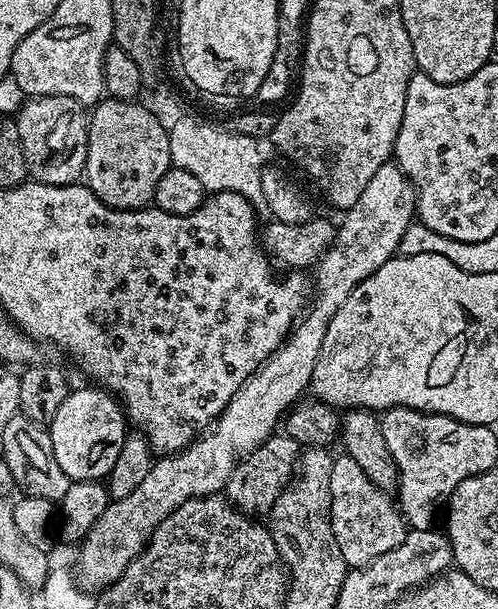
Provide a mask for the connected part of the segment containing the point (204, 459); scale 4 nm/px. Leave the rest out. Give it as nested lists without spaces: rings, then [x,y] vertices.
[[[396,162],[385,163],[375,177],[371,177],[359,201],[344,212],[345,220],[341,227],[339,223],[336,228],[332,245],[315,264],[317,283],[315,279],[311,306],[285,336],[277,352],[262,363],[254,375],[247,377],[239,393],[231,397],[223,413],[204,434],[182,451],[158,458],[147,477],[143,477],[143,482],[133,492],[127,493],[127,497],[112,500],[103,517],[95,521],[91,533],[81,540],[75,574],[83,590],[100,593],[110,587],[125,572],[127,565],[131,565],[134,557],[144,551],[157,526],[168,515],[175,513],[183,501],[224,492],[225,483],[238,463],[268,441],[269,436],[278,430],[279,422],[289,408],[304,396],[301,394],[309,391],[311,373],[315,373],[315,361],[323,346],[327,325],[331,325],[331,317],[335,317],[335,309],[347,301],[347,293],[351,293],[355,285],[371,277],[379,265],[398,254],[397,246],[405,230],[414,222],[416,209],[413,184]]]

